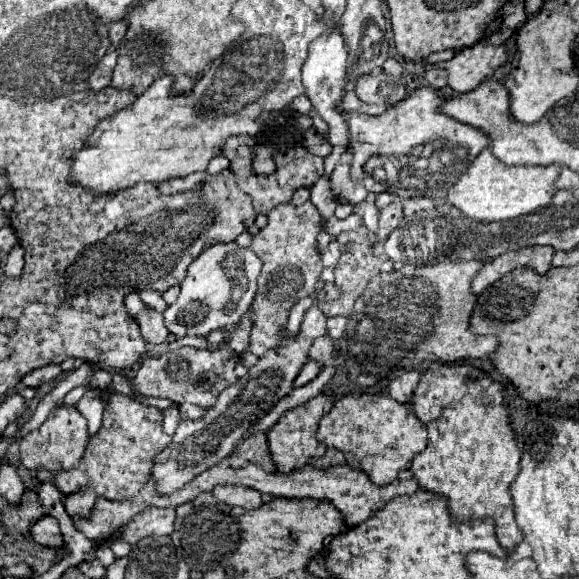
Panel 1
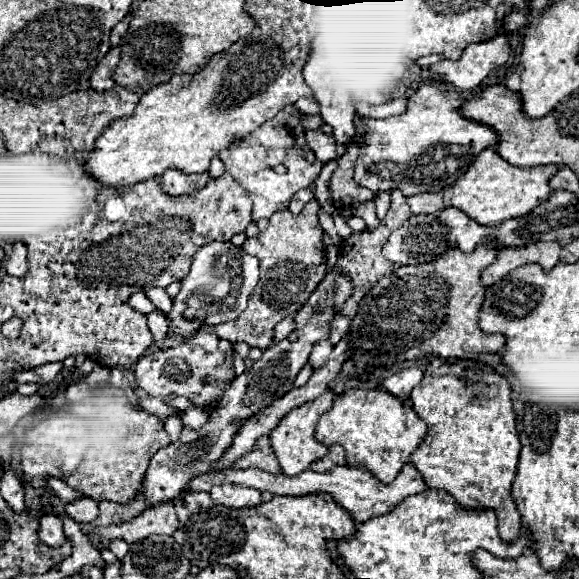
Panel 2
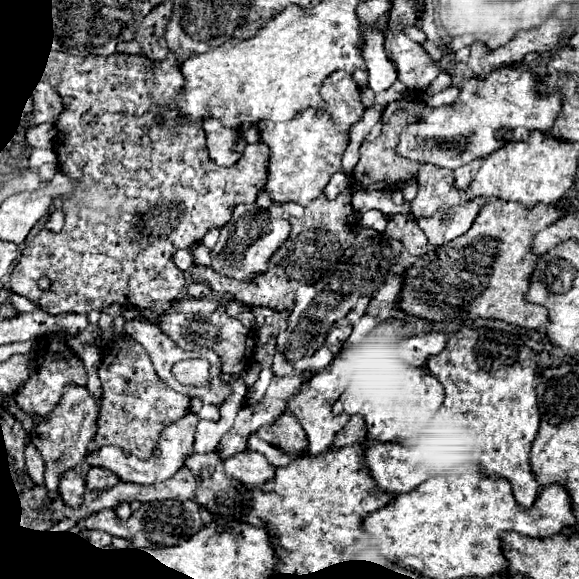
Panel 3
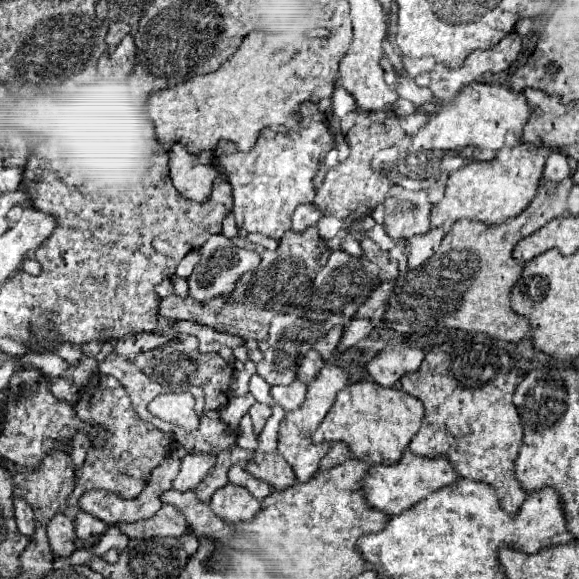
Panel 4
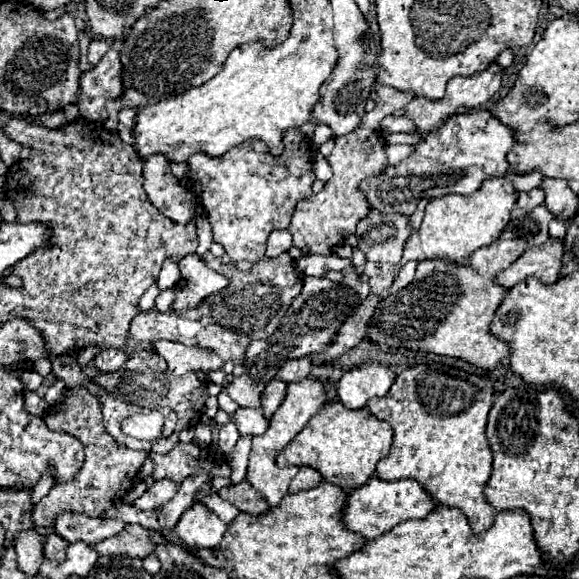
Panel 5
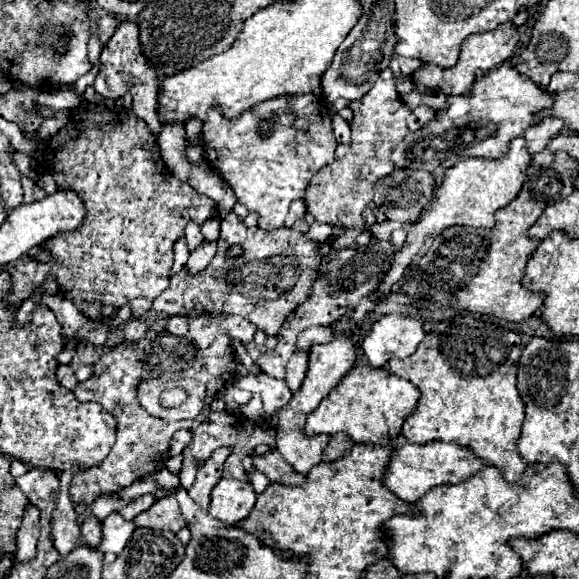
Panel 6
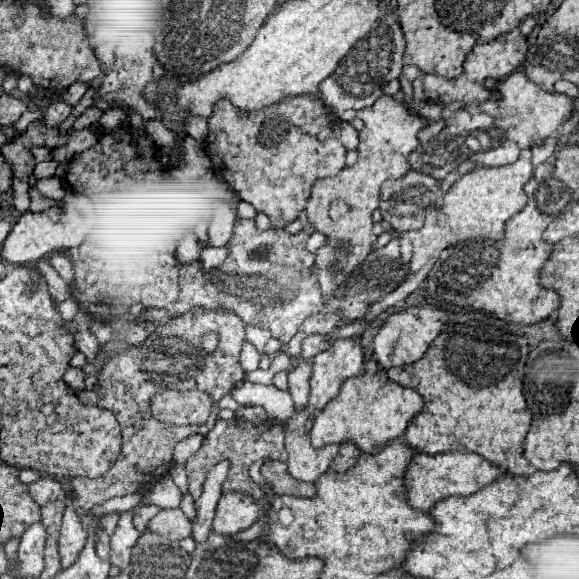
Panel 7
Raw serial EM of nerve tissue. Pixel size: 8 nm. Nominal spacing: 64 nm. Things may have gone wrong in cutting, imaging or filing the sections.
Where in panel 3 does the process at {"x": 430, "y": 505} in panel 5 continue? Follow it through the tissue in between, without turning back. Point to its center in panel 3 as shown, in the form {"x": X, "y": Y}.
{"x": 399, "y": 468}

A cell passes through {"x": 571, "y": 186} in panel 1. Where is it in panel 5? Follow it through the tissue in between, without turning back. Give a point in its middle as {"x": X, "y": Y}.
{"x": 526, "y": 200}

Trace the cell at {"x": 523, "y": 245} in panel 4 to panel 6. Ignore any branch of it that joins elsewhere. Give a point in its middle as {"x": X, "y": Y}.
{"x": 574, "y": 215}

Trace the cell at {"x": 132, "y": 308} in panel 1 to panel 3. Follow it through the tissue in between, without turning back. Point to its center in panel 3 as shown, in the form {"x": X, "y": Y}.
{"x": 184, "y": 259}

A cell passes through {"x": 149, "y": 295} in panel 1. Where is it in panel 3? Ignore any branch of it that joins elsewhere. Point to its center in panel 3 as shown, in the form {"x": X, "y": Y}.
{"x": 202, "y": 256}

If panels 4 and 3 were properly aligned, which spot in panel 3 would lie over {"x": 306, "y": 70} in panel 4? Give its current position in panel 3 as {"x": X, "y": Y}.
{"x": 347, "y": 42}

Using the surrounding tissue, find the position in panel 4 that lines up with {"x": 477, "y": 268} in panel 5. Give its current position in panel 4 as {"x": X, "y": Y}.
{"x": 503, "y": 238}

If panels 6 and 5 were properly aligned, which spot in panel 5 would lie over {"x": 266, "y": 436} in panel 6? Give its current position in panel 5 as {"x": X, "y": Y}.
{"x": 237, "y": 468}

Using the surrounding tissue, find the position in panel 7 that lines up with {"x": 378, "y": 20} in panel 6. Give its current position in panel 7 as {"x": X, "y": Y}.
{"x": 384, "y": 29}

